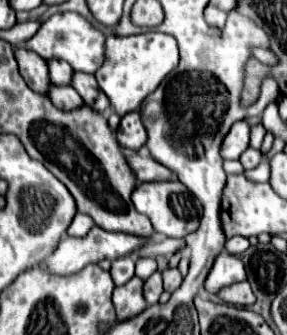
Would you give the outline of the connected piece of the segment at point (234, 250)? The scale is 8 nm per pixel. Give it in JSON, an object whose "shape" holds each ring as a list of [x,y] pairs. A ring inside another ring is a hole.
{"shape":[[[230,237],[228,241],[226,241],[226,251],[228,253],[232,253],[232,255],[240,255],[240,253],[244,253],[246,249],[250,247],[250,243],[248,243],[248,239],[246,237]]]}

